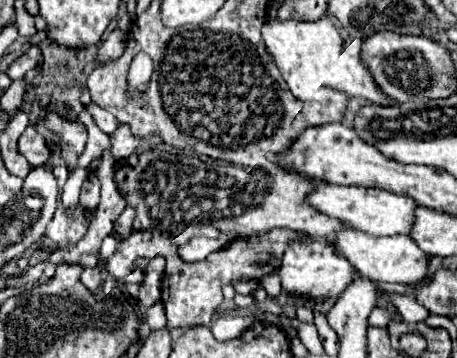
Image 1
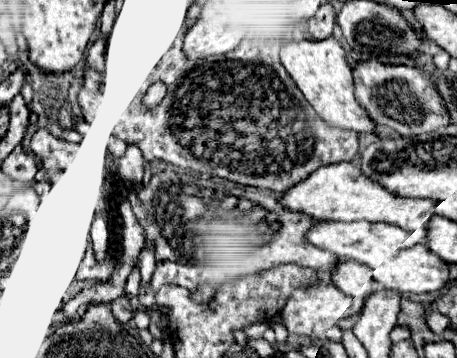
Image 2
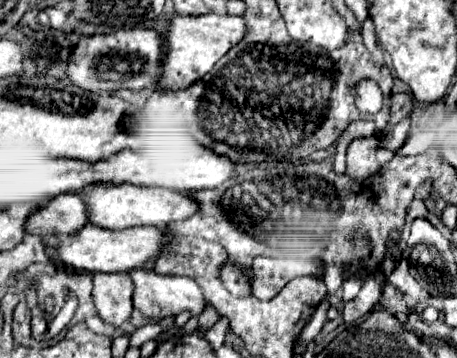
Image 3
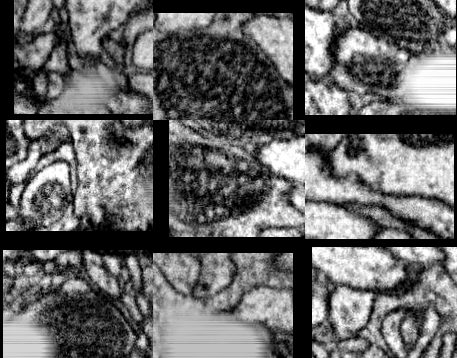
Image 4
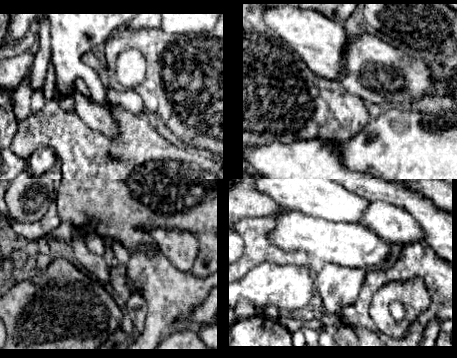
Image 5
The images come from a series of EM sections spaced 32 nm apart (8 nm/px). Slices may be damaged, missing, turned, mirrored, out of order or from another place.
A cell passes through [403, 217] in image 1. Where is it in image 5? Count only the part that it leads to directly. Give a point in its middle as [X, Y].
[313, 194]

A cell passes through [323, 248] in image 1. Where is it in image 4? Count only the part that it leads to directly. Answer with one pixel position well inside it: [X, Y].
[281, 312]

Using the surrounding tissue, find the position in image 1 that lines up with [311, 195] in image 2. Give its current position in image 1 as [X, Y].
[301, 154]

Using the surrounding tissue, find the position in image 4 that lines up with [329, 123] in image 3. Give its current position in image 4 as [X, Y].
[153, 104]

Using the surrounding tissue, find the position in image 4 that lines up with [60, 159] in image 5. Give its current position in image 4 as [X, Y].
[72, 138]

